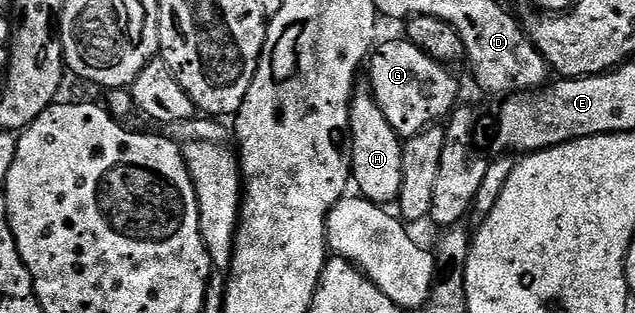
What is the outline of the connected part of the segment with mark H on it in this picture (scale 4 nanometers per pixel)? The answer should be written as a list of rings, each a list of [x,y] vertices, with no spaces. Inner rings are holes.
[[[370,93],[356,94],[351,101],[351,174],[353,176],[354,186],[359,186],[358,194],[365,199],[372,199],[373,202],[380,205],[391,205],[398,200],[399,194],[401,193],[401,169],[403,168],[403,143],[400,140],[398,133],[393,129],[393,125],[389,125],[389,121],[385,121],[385,113],[381,113],[381,109],[375,96]]]

